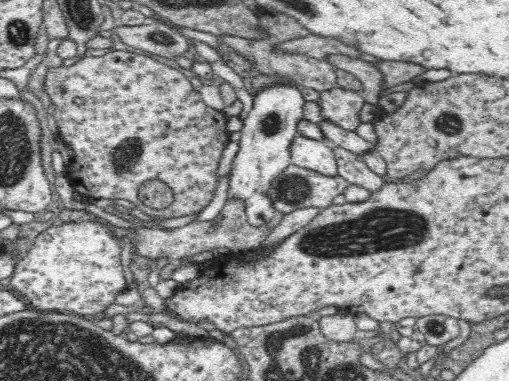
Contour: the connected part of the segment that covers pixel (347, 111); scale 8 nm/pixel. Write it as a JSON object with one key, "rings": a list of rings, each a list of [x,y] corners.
{"rings":[[[335,87],[321,91],[317,102],[322,108],[322,117],[350,131],[360,128],[360,111],[365,104],[361,93]]]}

